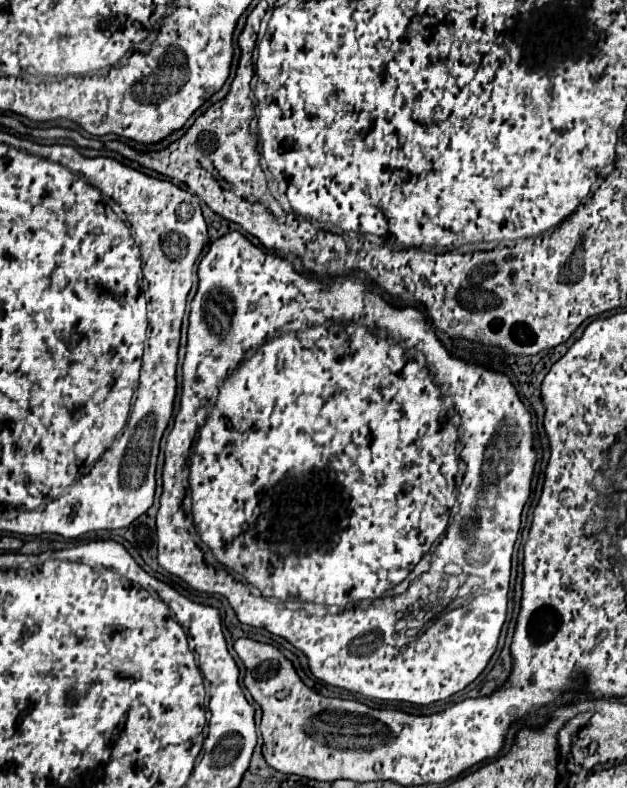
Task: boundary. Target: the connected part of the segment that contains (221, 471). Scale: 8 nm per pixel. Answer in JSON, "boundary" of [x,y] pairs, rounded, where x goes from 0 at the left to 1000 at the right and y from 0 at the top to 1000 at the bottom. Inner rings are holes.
{"boundary":[[[364,294],[364,297],[360,297],[360,299],[354,299],[354,302],[348,302],[348,305],[341,305],[341,307],[338,307],[338,312],[335,312],[335,317],[332,317],[332,322],[329,322],[329,325],[325,325],[325,327],[322,327],[322,330],[319,330],[319,335],[316,335],[316,353],[319,353],[319,363],[316,363],[316,371],[313,371],[313,376],[309,376],[309,381],[306,381],[306,386],[303,386],[303,414],[300,414],[300,439],[297,439],[297,454],[293,454],[293,462],[290,462],[290,472],[293,472],[293,485],[290,485],[290,510],[287,510],[287,523],[284,523],[284,525],[281,525],[281,530],[278,530],[278,543],[274,543],[274,548],[271,548],[271,551],[268,551],[268,558],[265,558],[265,586],[262,586],[262,591],[260,591],[260,596],[258,596],[258,609],[262,609],[262,624],[258,624],[258,632],[255,632],[255,647],[252,647],[252,650],[250,650],[250,654],[249,654],[249,678],[252,678],[252,716],[255,716],[255,718],[258,718],[258,721],[262,721],[262,723],[265,723],[265,726],[271,726],[271,728],[278,728],[278,731],[284,731],[284,734],[290,734],[290,736],[293,736],[293,739],[297,739],[297,741],[300,741],[300,744],[306,744],[306,746],[309,746],[309,749],[319,749],[319,751],[338,751],[338,754],[354,754],[354,756],[360,756],[360,759],[364,759],[364,764],[367,764],[367,769],[370,769],[370,772],[373,772],[373,774],[376,774],[376,782],[380,782],[380,787],[383,787],[383,789],[386,789],[386,792],[396,792],[396,794],[411,794],[411,797],[424,797],[424,799],[427,799],[427,802],[434,802],[434,805],[440,805],[440,807],[450,807],[450,810],[456,810],[456,812],[459,812],[459,815],[463,815],[463,817],[466,817],[466,820],[472,820],[472,822],[475,822],[475,825],[482,825],[482,827],[485,827],[485,830],[488,830],[488,832],[491,832],[491,840],[494,840],[494,850],[498,850],[498,853],[501,853],[501,858],[504,858],[504,860],[510,860],[510,863],[517,863],[517,865],[523,865],[523,868],[526,868],[526,871],[542,871],[542,873],[552,873],[552,876],[558,876],[558,878],[577,878],[577,881],[581,881],[581,883],[587,883],[587,886],[606,886],[606,888],[651,888],[651,891],[657,891],[657,893],[686,893],[686,891],[695,891],[695,888],[711,888],[711,886],[718,886],[718,883],[721,883],[721,881],[727,881],[727,878],[734,878],[734,876],[740,876],[740,873],[743,873],[743,871],[746,871],[746,868],[750,868],[750,865],[756,865],[756,863],[759,863],[759,860],[762,860],[762,855],[766,855],[766,853],[769,853],[769,850],[772,850],[772,848],[775,848],[775,843],[778,843],[778,840],[781,840],[781,835],[785,835],[785,830],[788,830],[788,827],[791,827],[791,817],[794,817],[794,807],[797,807],[797,799],[801,799],[801,792],[804,792],[804,787],[807,787],[807,764],[810,764],[810,739],[813,739],[813,718],[817,718],[817,701],[820,701],[820,690],[823,690],[823,683],[826,683],[826,673],[829,673],[829,655],[833,655],[833,645],[836,645],[836,637],[839,637],[839,635],[842,635],[842,627],[845,627],[845,609],[848,609],[848,599],[852,599],[852,589],[855,589],[855,576],[852,576],[852,569],[848,569],[848,543],[845,543],[845,523],[842,523],[842,520],[839,520],[839,518],[836,518],[836,513],[834,513],[834,511],[833,511],[833,509],[831,509],[831,508],[829,508],[829,505],[826,505],[826,500],[823,500],[823,495],[820,495],[820,490],[817,490],[817,485],[813,485],[813,482],[810,482],[810,480],[807,480],[807,477],[804,477],[804,475],[791,475],[791,472],[789,472],[789,471],[786,471],[786,470],[775,470],[775,467],[772,467],[772,464],[762,464],[762,463],[764,463],[764,462],[759,462],[759,459],[756,459],[756,458],[754,458],[754,457],[750,457],[750,458],[738,458],[738,457],[734,457],[734,456],[727,456],[727,454],[721,454],[721,453],[722,453],[722,452],[719,452],[719,451],[718,451],[718,449],[716,449],[716,448],[715,448],[715,447],[711,447],[711,442],[708,442],[708,439],[705,439],[705,437],[702,437],[702,431],[699,431],[699,429],[695,429],[695,424],[692,424],[692,419],[686,419],[686,416],[683,416],[683,411],[679,411],[679,406],[676,406],[676,404],[673,404],[673,398],[670,398],[670,396],[667,396],[667,393],[663,393],[663,391],[654,391],[654,388],[651,388],[651,391],[628,391],[628,388],[622,388],[622,386],[619,386],[619,383],[616,383],[616,381],[612,381],[612,378],[609,378],[609,373],[593,373],[593,371],[587,371],[587,368],[584,368],[584,363],[581,363],[581,358],[579,358],[579,357],[577,357],[577,355],[576,355],[576,354],[574,354],[574,353],[573,353],[573,352],[568,352],[568,350],[561,350],[561,349],[552,349],[552,350],[547,350],[547,352],[542,352],[542,353],[537,353],[537,354],[534,354],[534,355],[533,355],[533,363],[515,363],[515,362],[514,362],[514,359],[512,359],[512,357],[510,357],[510,355],[507,355],[507,354],[501,354],[501,353],[496,353],[496,352],[494,352],[494,350],[486,350],[486,349],[488,349],[488,348],[482,348],[482,346],[477,346],[477,345],[472,345],[472,343],[469,343],[469,340],[466,340],[466,335],[463,335],[463,332],[459,332],[459,330],[458,330],[458,327],[455,327],[455,326],[451,326],[451,327],[448,327],[448,326],[447,326],[447,325],[443,325],[443,324],[440,324],[440,322],[439,322],[439,321],[437,321],[437,320],[431,320],[431,319],[426,319],[426,320],[418,320],[418,317],[415,317],[415,315],[411,315],[411,312],[405,312],[405,310],[399,310],[399,307],[396,307],[396,305],[392,305],[392,302],[389,302],[389,299],[386,299],[386,297],[383,297],[383,294]],[[364,398],[370,398],[370,401],[367,401],[367,409],[354,409],[354,404],[357,404],[357,401],[364,401]],[[660,447],[670,447],[670,449],[673,449],[673,454],[676,454],[676,459],[679,459],[679,464],[676,464],[676,462],[670,462],[670,459],[667,459],[667,457],[663,457],[663,454],[660,454]],[[707,487],[711,487],[711,490],[715,490],[715,503],[718,503],[718,508],[721,508],[721,515],[724,515],[724,520],[727,520],[727,523],[730,523],[730,525],[734,525],[734,541],[730,541],[730,553],[727,553],[727,541],[721,541],[721,538],[718,538],[718,533],[715,533],[715,518],[711,518],[711,515],[708,515],[708,510],[705,510],[705,505],[702,505],[702,500],[699,500],[699,490],[705,490],[705,489],[707,489]],[[313,548],[316,548],[316,561],[313,561],[313,566],[309,566],[309,574],[306,574],[306,579],[303,579],[303,563],[309,563],[309,553],[313,553]],[[727,558],[734,558],[734,563],[737,563],[737,571],[735,571],[735,574],[734,574],[734,576],[732,576],[732,581],[734,581],[734,584],[735,584],[735,585],[737,585],[737,586],[740,586],[740,589],[742,589],[742,591],[743,591],[743,598],[742,598],[742,600],[740,600],[740,603],[738,603],[738,600],[737,600],[737,599],[735,599],[735,595],[737,595],[737,591],[738,591],[738,589],[732,589],[732,594],[734,594],[734,596],[732,596],[732,599],[730,599],[730,602],[729,602],[729,604],[727,604],[727,596],[730,596],[730,589],[727,589],[727,581],[730,581],[730,579],[727,579],[727,571],[724,571],[724,569],[727,569]],[[297,604],[303,604],[303,619],[306,619],[306,640],[309,640],[309,655],[303,655],[303,650],[306,650],[306,645],[303,645],[303,642],[300,642],[300,647],[297,647],[297,645],[293,645],[293,640],[297,640],[297,632],[300,632],[300,624],[297,624]],[[727,619],[732,619],[732,627],[734,627],[734,628],[732,628],[732,629],[730,629],[730,631],[729,631],[729,636],[730,636],[730,650],[727,650],[727,652],[724,652],[724,660],[721,660],[721,662],[718,662],[718,665],[715,665],[715,650],[718,650],[718,645],[721,645],[721,642],[724,642],[724,640],[727,640]],[[309,660],[313,660],[313,668],[316,668],[316,678],[319,678],[319,683],[322,683],[322,685],[325,685],[325,688],[329,688],[329,690],[332,690],[332,693],[335,693],[335,695],[338,695],[338,701],[341,701],[341,706],[344,706],[344,711],[348,711],[348,713],[351,713],[351,716],[354,716],[354,718],[360,718],[360,723],[376,723],[376,726],[383,726],[383,728],[386,728],[386,731],[389,731],[389,736],[392,736],[392,739],[399,739],[399,741],[405,741],[405,744],[411,744],[411,746],[415,746],[415,751],[418,751],[418,756],[405,756],[405,754],[399,754],[399,751],[396,751],[396,741],[389,741],[389,739],[380,739],[380,736],[373,736],[373,731],[370,731],[370,728],[367,728],[367,726],[360,726],[360,723],[357,723],[357,721],[351,721],[351,718],[341,718],[341,716],[332,716],[332,711],[329,711],[329,693],[319,693],[319,685],[316,685],[316,680],[313,680],[313,675],[309,675]],[[715,713],[724,713],[724,716],[730,716],[730,718],[737,718],[737,726],[740,726],[740,728],[762,728],[762,731],[766,731],[766,734],[769,734],[769,736],[772,736],[772,741],[769,741],[769,744],[762,744],[762,749],[766,749],[766,751],[762,751],[762,755],[758,755],[758,756],[756,756],[756,755],[754,755],[754,756],[753,756],[753,758],[751,758],[751,759],[750,759],[750,761],[748,761],[748,763],[746,763],[746,764],[745,764],[745,765],[743,765],[743,766],[742,766],[742,768],[748,768],[748,766],[750,766],[750,770],[748,770],[748,772],[743,772],[743,773],[742,773],[742,772],[738,772],[738,773],[737,773],[737,770],[734,770],[734,772],[730,772],[730,773],[724,773],[724,774],[722,774],[722,775],[715,775],[715,777],[710,777],[710,778],[708,778],[708,780],[707,780],[707,782],[703,782],[703,783],[702,783],[702,784],[700,784],[700,786],[699,786],[699,787],[697,787],[697,789],[694,789],[694,793],[692,793],[692,794],[689,794],[689,796],[684,796],[684,797],[681,797],[681,798],[679,798],[679,799],[678,799],[678,802],[676,802],[676,805],[673,805],[673,807],[670,807],[670,810],[651,810],[651,797],[635,797],[635,787],[638,787],[638,784],[635,784],[635,777],[638,777],[638,774],[641,774],[641,753],[644,753],[644,751],[646,751],[646,750],[648,750],[648,749],[649,749],[649,746],[651,746],[651,745],[652,745],[652,740],[656,740],[656,739],[657,739],[657,741],[654,741],[654,746],[651,746],[651,749],[679,749],[679,741],[689,741],[689,734],[705,734],[705,721],[708,721],[708,718],[711,718],[711,716],[715,716]],[[424,756],[443,756],[443,759],[450,759],[450,761],[478,761],[478,764],[483,764],[483,765],[477,765],[477,766],[480,766],[480,768],[478,768],[478,769],[493,769],[493,774],[491,774],[491,775],[493,775],[493,778],[494,778],[494,779],[491,779],[491,777],[488,777],[488,774],[482,774],[482,772],[478,772],[478,774],[475,774],[475,777],[466,777],[466,774],[459,774],[459,772],[456,772],[456,769],[453,769],[453,764],[443,764],[443,761],[431,761],[431,759],[424,759]],[[485,761],[494,761],[494,764],[510,764],[510,766],[523,766],[523,769],[530,769],[530,766],[533,766],[533,769],[549,769],[549,766],[555,766],[555,764],[573,764],[573,765],[571,765],[571,766],[569,766],[569,768],[571,768],[571,769],[565,769],[565,772],[560,772],[560,770],[563,770],[563,768],[561,768],[561,766],[555,766],[555,768],[553,768],[553,769],[550,769],[550,773],[553,773],[553,770],[555,770],[555,772],[558,772],[558,774],[545,774],[545,777],[539,777],[539,779],[526,779],[526,777],[520,777],[520,779],[517,779],[517,782],[514,782],[514,784],[510,784],[510,782],[498,782],[498,780],[504,780],[504,770],[507,770],[507,768],[506,768],[506,766],[499,766],[499,765],[493,765],[493,764],[485,764]]]}

